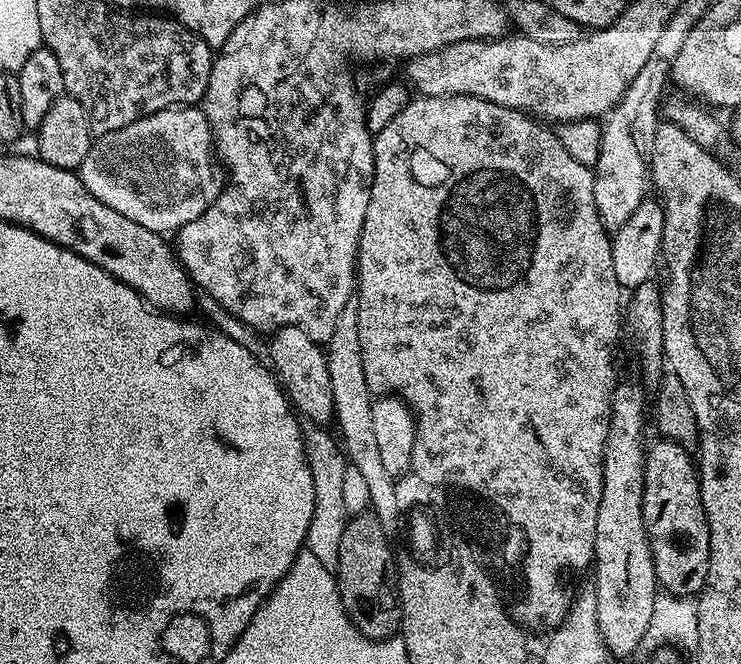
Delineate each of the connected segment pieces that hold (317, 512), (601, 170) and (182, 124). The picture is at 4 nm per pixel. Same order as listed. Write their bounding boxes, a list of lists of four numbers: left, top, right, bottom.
[[303,426,350,569],[594,58,670,233],[78,106,226,234]]

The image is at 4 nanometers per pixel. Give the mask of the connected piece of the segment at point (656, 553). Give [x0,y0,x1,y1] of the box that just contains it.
[644,438,710,597]

